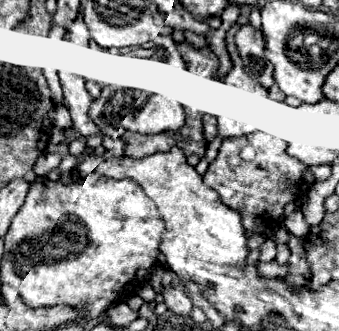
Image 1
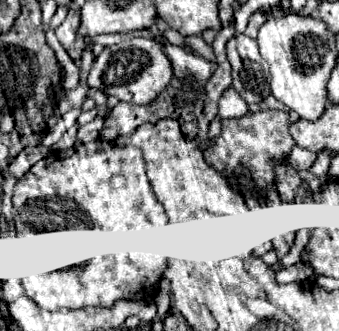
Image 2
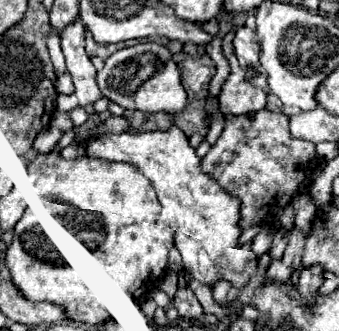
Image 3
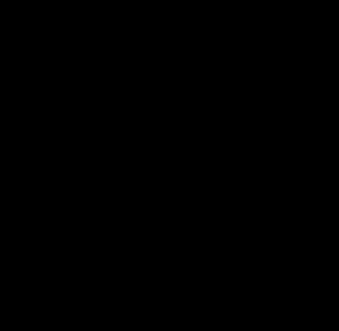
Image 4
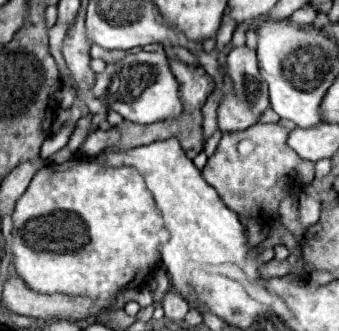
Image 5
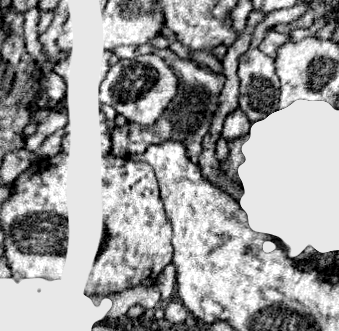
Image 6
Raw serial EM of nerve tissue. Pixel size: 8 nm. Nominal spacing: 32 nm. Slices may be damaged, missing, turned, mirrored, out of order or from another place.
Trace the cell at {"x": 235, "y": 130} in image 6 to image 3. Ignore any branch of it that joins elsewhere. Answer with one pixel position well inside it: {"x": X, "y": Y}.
{"x": 238, "y": 98}

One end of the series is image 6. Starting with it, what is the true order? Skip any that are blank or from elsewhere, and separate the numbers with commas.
6, 2, 5, 1, 3

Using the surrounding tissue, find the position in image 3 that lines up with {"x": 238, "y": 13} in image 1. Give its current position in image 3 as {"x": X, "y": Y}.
{"x": 235, "y": 19}

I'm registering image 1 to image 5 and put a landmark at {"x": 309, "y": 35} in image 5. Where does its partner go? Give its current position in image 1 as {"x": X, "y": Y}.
{"x": 315, "y": 18}

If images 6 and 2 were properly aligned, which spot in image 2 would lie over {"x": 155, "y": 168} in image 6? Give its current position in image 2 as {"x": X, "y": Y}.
{"x": 144, "y": 150}

